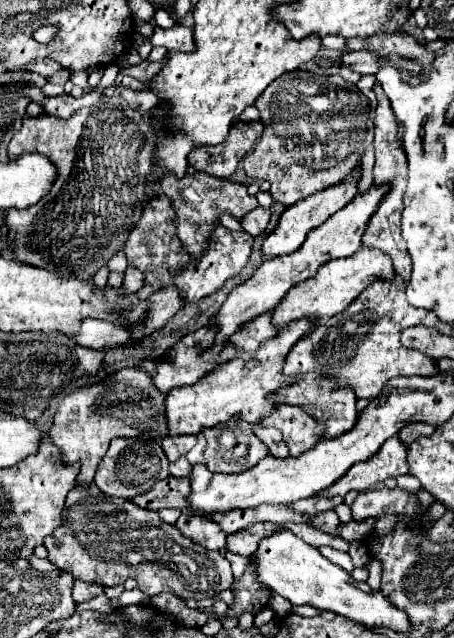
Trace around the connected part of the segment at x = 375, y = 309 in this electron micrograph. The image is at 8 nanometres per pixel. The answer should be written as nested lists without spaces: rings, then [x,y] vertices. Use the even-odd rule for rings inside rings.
[[[398,274],[394,276],[394,280],[382,280],[382,278],[374,280],[344,312],[340,312],[338,316],[332,316],[324,324],[318,324],[310,334],[300,338],[292,346],[292,350],[288,352],[288,356],[284,360],[282,374],[286,378],[302,378],[312,372],[316,376],[336,378],[340,386],[350,386],[354,390],[354,394],[358,394],[358,398],[366,398],[368,402],[372,402],[380,396],[382,388],[388,384],[390,378],[396,378],[396,376],[436,376],[438,366],[430,356],[424,356],[418,350],[406,348],[400,342],[402,328],[416,326],[416,324],[428,324],[426,318],[430,314],[424,308],[416,308],[416,306],[408,304],[404,290],[406,290],[406,284]]]

